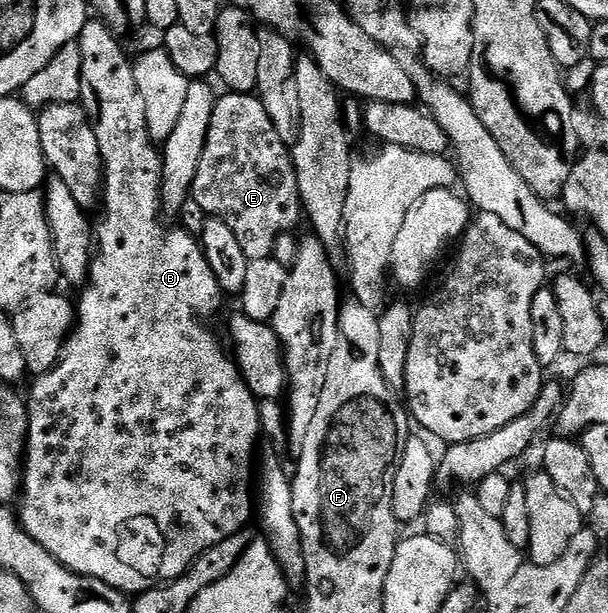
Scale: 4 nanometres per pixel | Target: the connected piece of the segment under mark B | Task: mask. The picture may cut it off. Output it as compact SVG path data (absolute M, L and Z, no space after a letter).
M89 19L84 25L84 30L80 33L78 44L82 51L82 95L80 101L87 111L88 117L92 120L94 127L94 135L98 135L98 149L102 151L102 163L104 164L104 187L102 190L102 210L104 214L100 217L100 222L97 220L94 225L94 253L95 260L93 260L88 275L86 278L87 284L83 286L84 294L80 297L80 302L75 302L74 308L78 318L69 338L64 342L64 352L61 356L60 362L54 366L50 371L39 374L35 378L36 381L32 385L32 390L26 393L26 400L28 402L28 443L24 451L24 471L22 474L22 492L18 498L18 520L20 525L26 531L26 535L30 535L30 539L37 541L42 547L46 547L46 551L50 551L50 555L54 555L54 559L58 559L58 563L62 563L71 573L78 574L79 577L93 577L94 579L102 579L102 583L106 583L110 587L119 589L125 595L139 595L148 589L155 589L163 586L165 583L175 581L177 577L183 577L191 570L192 564L198 560L210 547L214 547L214 543L222 543L222 539L226 539L230 535L241 532L242 527L248 521L248 516L253 516L254 513L254 489L248 486L248 472L252 469L252 452L256 449L256 436L261 436L262 430L260 428L260 416L258 415L258 398L248 389L248 385L244 382L244 377L240 373L240 369L235 363L235 360L230 356L229 350L223 349L220 346L220 341L216 338L214 330L208 326L208 320L215 315L220 309L220 304L226 300L226 294L220 288L218 279L214 279L214 271L210 271L210 263L204 258L204 251L200 248L199 240L192 236L181 227L175 229L167 229L164 226L165 218L162 216L162 206L160 203L160 170L162 168L162 153L158 148L157 142L153 141L148 133L148 120L146 119L146 99L142 99L142 95L138 91L138 83L134 79L134 71L132 70L133 62L128 61L128 57L124 54L124 49L120 46L121 38L113 33L103 21L99 19Z

